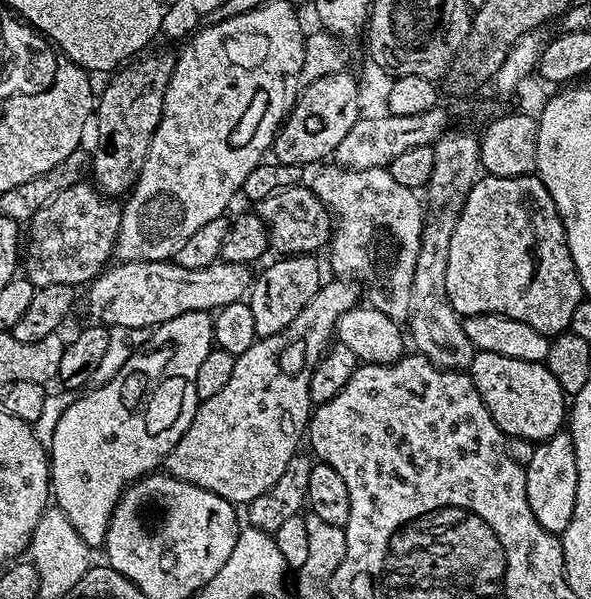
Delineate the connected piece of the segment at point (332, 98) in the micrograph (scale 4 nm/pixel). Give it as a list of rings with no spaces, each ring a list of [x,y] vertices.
[[[347,73],[323,76],[300,89],[295,105],[275,135],[274,161],[307,168],[310,167],[310,162],[319,164],[334,155],[341,140],[348,135],[353,124],[357,124],[360,118],[358,102],[360,79],[355,74]]]

